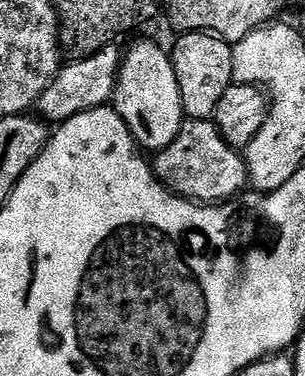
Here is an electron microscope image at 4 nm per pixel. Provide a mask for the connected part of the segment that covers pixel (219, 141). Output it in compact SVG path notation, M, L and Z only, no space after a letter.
M184 121L173 144L158 151L153 158L156 178L173 194L200 204L222 204L248 189L247 164L244 155L221 136L214 121Z

